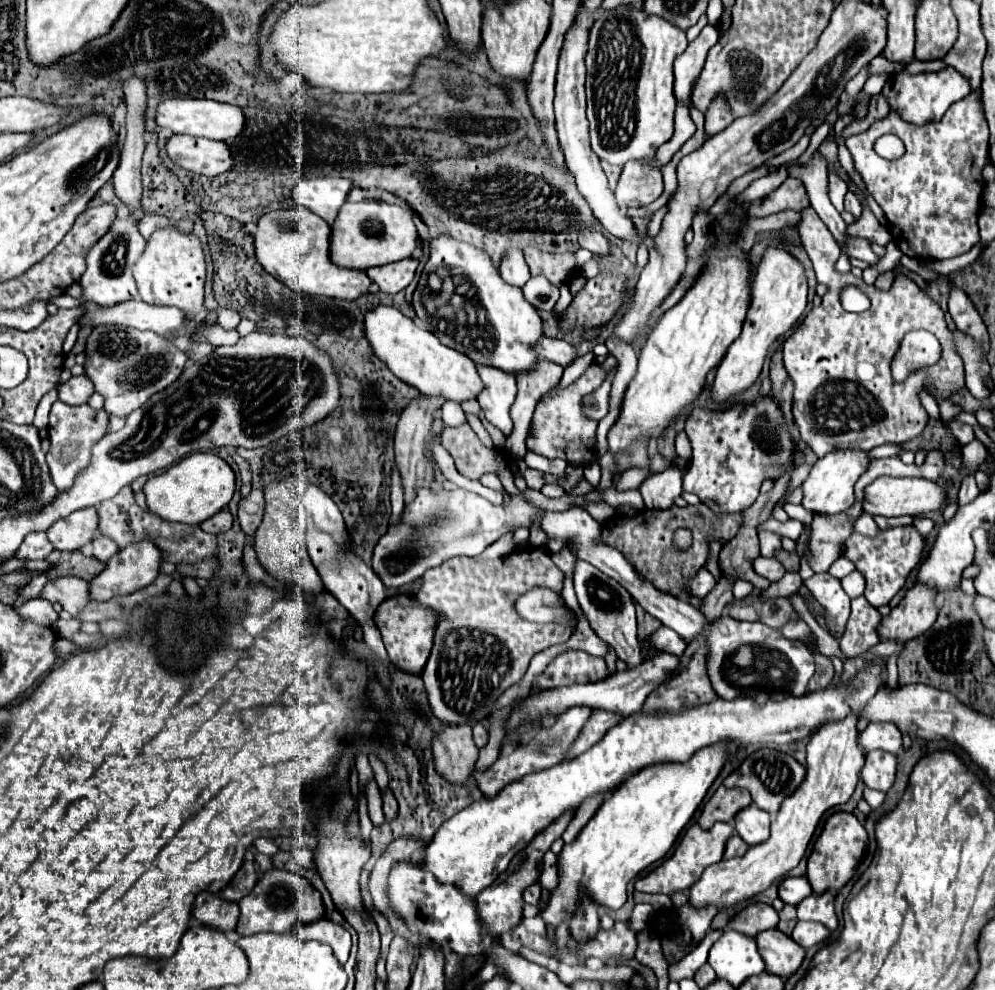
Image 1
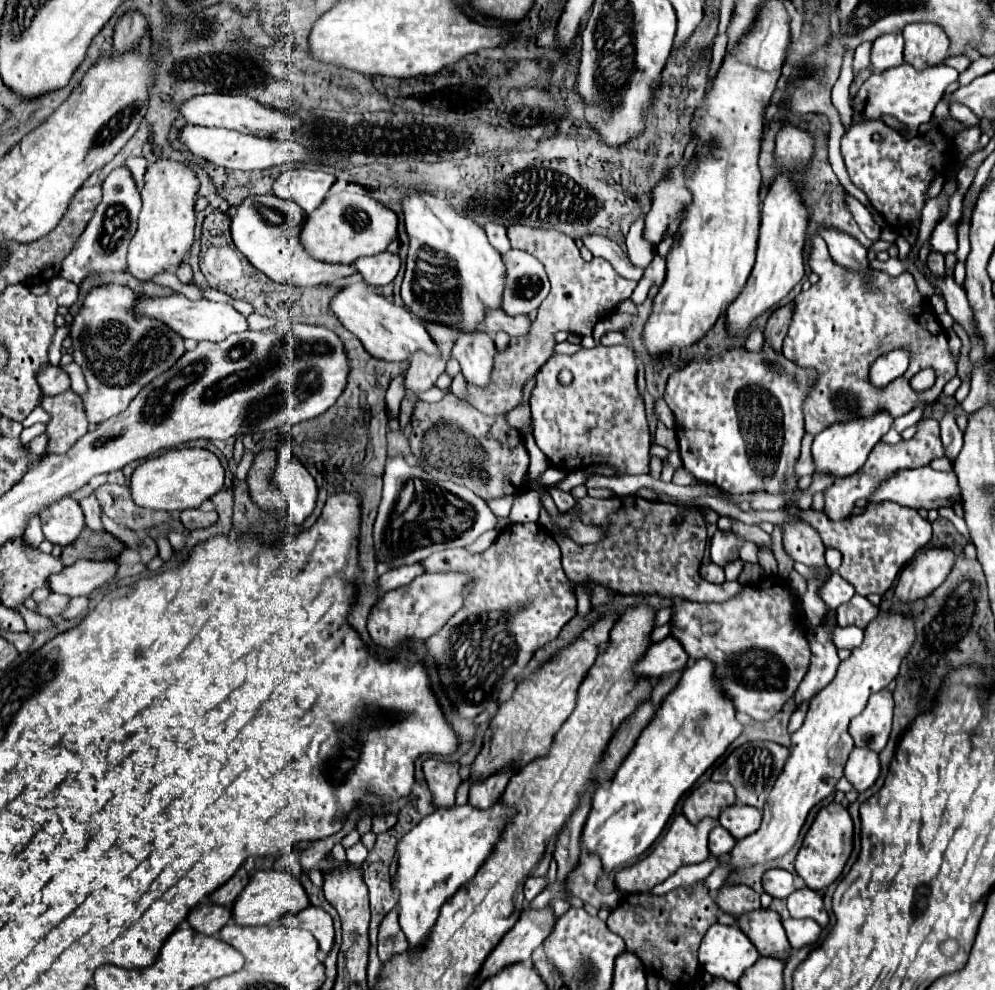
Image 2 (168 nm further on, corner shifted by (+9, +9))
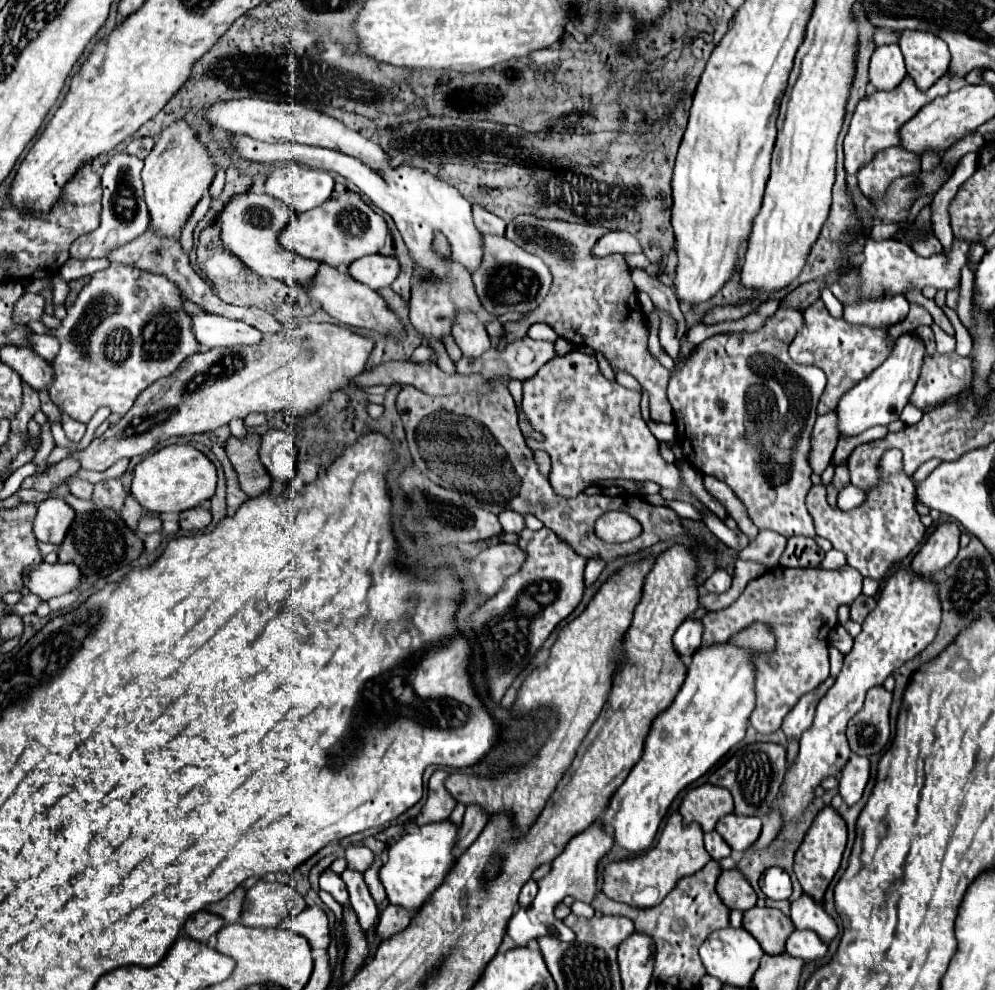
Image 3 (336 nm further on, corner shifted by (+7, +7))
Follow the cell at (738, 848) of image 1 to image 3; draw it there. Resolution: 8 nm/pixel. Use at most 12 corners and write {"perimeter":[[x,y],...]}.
{"perimeter":[[714,830],[704,834],[706,852],[714,860],[730,856],[730,846]]}

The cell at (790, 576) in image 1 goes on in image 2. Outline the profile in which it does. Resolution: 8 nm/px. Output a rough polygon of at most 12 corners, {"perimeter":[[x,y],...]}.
{"perimeter":[[922,418],[911,440],[878,442],[858,474],[824,490],[830,520],[852,514],[898,468],[942,458],[938,422]]}

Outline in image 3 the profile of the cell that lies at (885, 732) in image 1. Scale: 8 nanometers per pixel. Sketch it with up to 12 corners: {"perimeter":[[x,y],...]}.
{"perimeter":[[868,690],[862,710],[848,722],[854,754],[872,756],[890,738],[892,694]]}

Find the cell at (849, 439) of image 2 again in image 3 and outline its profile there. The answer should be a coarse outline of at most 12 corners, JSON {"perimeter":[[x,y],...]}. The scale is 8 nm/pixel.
{"perimeter":[[896,338],[888,358],[838,404],[840,434],[888,426],[920,376],[924,342]]}

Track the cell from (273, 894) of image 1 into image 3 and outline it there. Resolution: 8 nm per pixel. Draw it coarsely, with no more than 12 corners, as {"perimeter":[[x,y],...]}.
{"perimeter":[[258,880],[246,890],[240,924],[276,928],[300,914],[292,886]]}

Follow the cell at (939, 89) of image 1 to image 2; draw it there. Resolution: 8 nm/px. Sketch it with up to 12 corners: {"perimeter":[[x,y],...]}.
{"perimeter":[[910,64],[872,74],[854,120],[896,116],[906,138],[932,120],[958,70]]}

